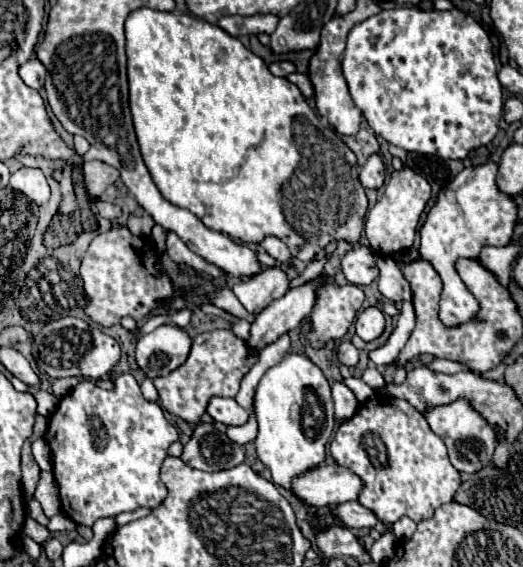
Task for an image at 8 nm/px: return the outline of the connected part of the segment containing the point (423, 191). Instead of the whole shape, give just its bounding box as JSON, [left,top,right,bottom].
[365,168,431,256]

